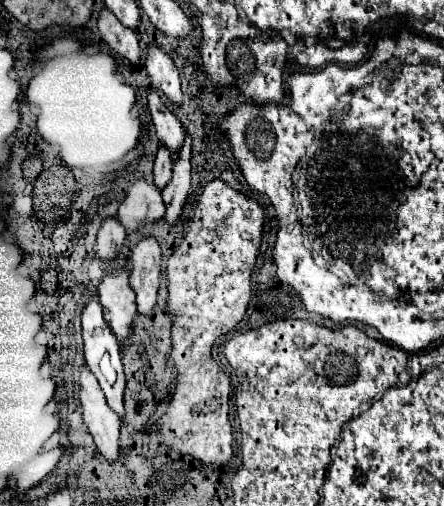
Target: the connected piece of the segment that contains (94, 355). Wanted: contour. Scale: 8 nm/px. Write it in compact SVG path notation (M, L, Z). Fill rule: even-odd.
M96 296L90 298L86 310L82 312L82 334L84 334L84 356L86 356L86 364L90 366L92 374L98 378L100 388L106 396L108 406L118 414L118 418L124 418L124 388L126 388L126 376L124 376L124 368L122 368L122 356L120 356L120 348L118 342L112 334L112 330L108 328L108 324L104 322L104 314L102 314L102 304L98 302Z

